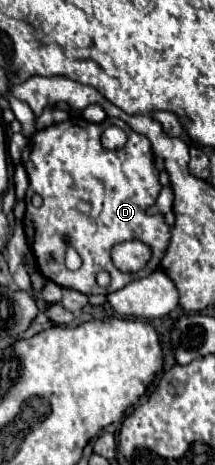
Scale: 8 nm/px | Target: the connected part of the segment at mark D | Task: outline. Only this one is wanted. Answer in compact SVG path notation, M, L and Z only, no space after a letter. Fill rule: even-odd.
M83 117L71 119L75 121L63 121L37 131L23 153L23 167L29 175L29 189L25 197L27 211L23 219L25 237L43 277L51 279L59 287L77 289L87 295L109 295L123 289L133 279L151 275L169 245L171 227L165 225L161 213L151 209L161 191L159 171L153 165L149 139L135 133L121 119L105 119L103 123L89 123ZM109 125L117 125L127 133L123 149L109 151L101 145L101 133ZM65 235L69 237L69 243L63 241ZM131 239L147 243L153 261L137 273L123 273L113 265L111 249L113 245ZM67 245L75 247L83 261L77 271L69 271L65 267ZM49 257L53 257L55 263L51 263ZM101 271L111 275L109 287L97 285L95 277Z

